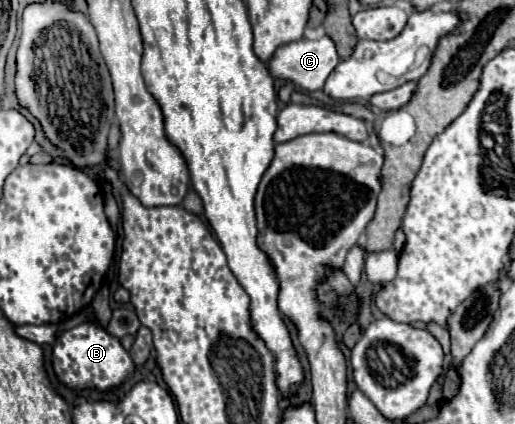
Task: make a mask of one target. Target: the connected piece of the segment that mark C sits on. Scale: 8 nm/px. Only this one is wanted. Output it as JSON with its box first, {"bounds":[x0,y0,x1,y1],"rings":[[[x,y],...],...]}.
{"bounds":[267,35,339,91],"rings":[[[325,35],[317,41],[309,41],[309,39],[299,39],[293,41],[291,45],[281,45],[279,53],[275,53],[275,57],[271,57],[271,61],[267,61],[267,71],[273,79],[281,79],[281,81],[291,81],[293,85],[305,89],[305,91],[317,91],[323,87],[325,79],[329,77],[329,73],[337,67],[339,63],[339,55],[335,49],[335,43]]]}

